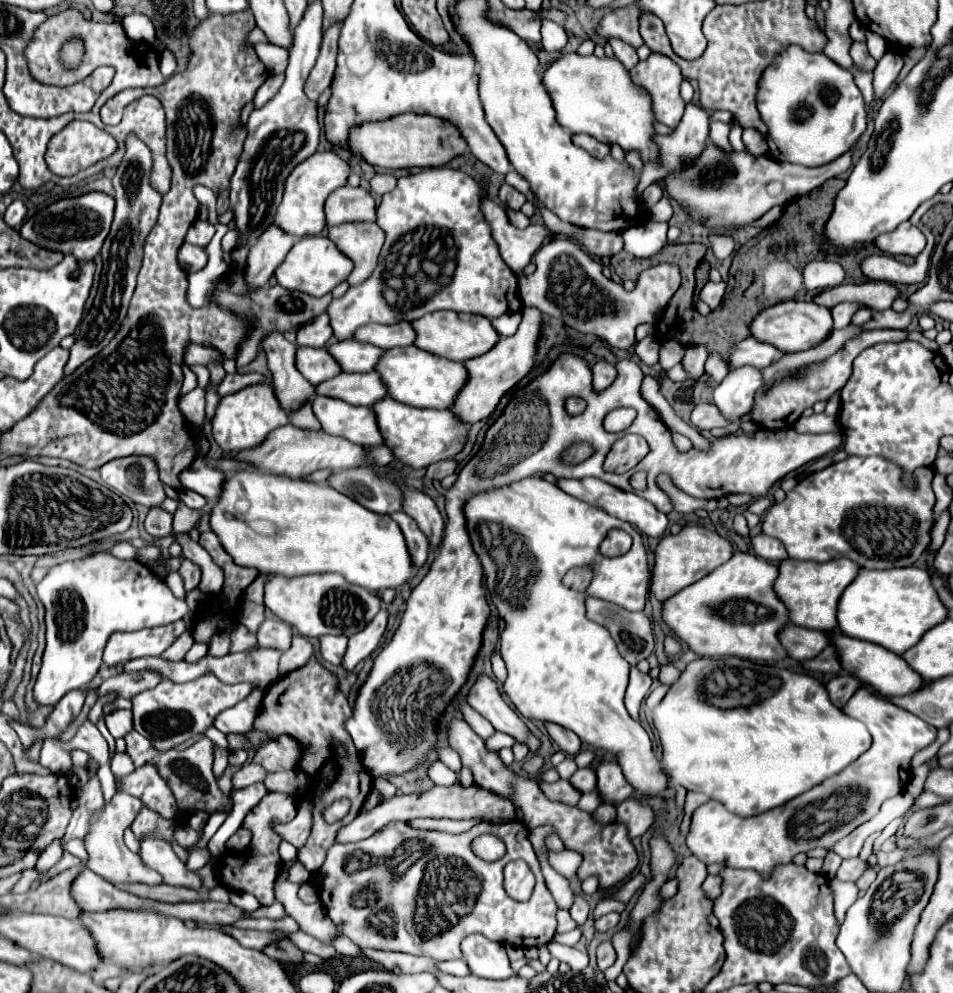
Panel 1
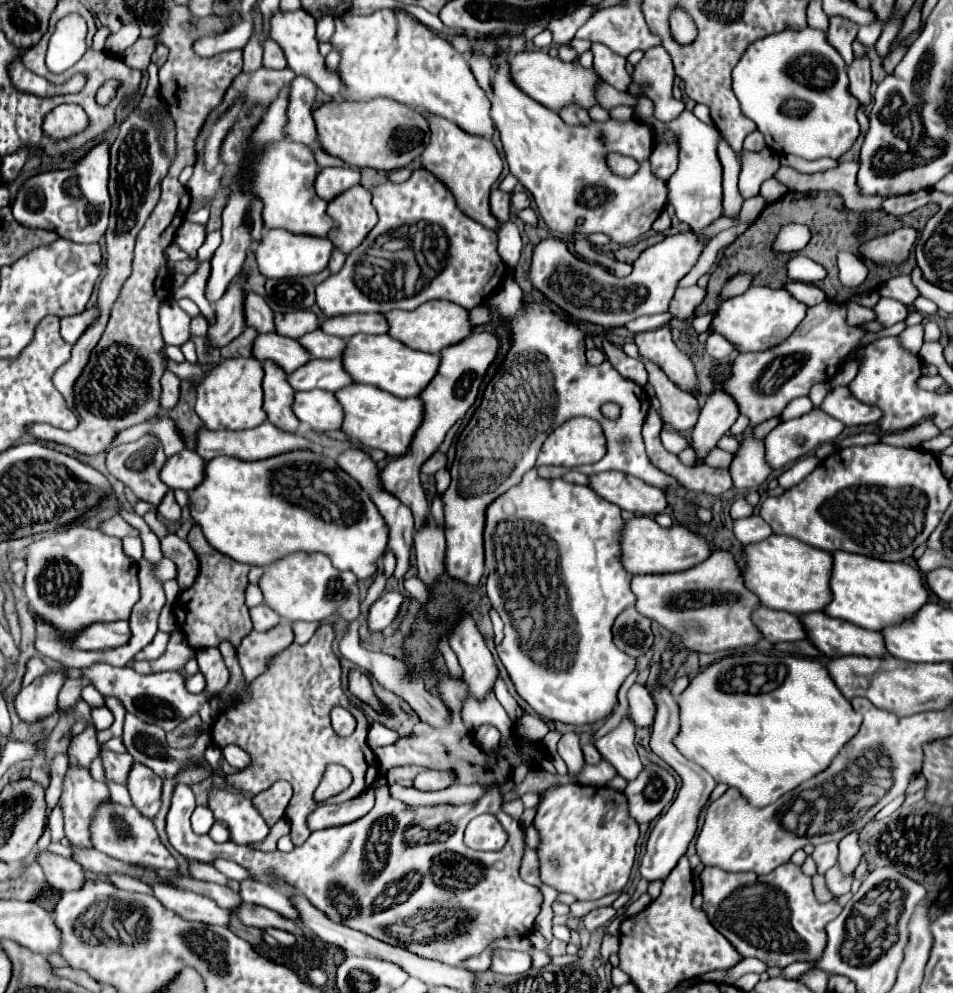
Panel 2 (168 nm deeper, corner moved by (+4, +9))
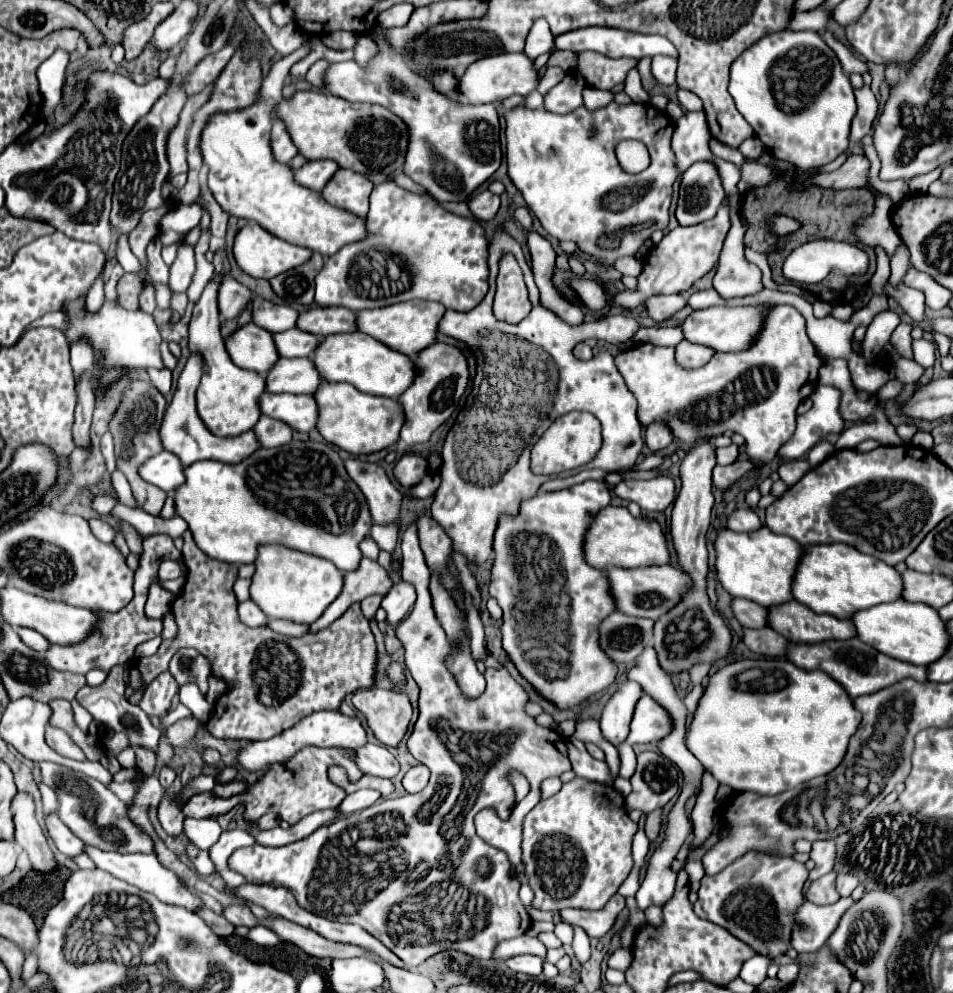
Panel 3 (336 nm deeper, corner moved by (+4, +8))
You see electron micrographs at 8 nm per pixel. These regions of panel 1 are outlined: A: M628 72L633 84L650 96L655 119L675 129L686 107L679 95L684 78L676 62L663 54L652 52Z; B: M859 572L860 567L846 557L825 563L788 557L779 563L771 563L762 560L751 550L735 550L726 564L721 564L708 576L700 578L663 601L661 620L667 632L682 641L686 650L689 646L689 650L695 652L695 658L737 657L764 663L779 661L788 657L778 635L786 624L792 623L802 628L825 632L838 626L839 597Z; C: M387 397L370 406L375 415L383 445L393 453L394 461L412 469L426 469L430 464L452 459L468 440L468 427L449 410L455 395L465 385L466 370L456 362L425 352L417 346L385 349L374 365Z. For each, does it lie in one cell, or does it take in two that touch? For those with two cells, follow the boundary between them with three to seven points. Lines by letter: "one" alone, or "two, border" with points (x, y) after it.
A: one
B: two, border (778, 563), (777, 575), (773, 580), (772, 588), (778, 599), (786, 607), (790, 622)
C: two, border (387, 397), (392, 397), (397, 401), (416, 407), (448, 409)

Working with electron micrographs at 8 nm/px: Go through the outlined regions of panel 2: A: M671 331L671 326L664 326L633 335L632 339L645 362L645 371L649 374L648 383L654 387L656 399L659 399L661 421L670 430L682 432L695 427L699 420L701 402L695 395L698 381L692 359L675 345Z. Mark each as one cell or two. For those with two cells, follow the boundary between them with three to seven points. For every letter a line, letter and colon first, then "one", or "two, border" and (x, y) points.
A: two, border (644, 361), (653, 361), (674, 384), (694, 393)

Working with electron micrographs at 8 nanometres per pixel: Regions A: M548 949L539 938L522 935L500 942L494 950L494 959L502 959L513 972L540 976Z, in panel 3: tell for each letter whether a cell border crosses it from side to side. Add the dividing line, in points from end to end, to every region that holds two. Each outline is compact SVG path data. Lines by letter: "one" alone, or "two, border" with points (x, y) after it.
A: two, border (543, 958), (535, 954), (518, 954), (509, 957), (506, 961)

